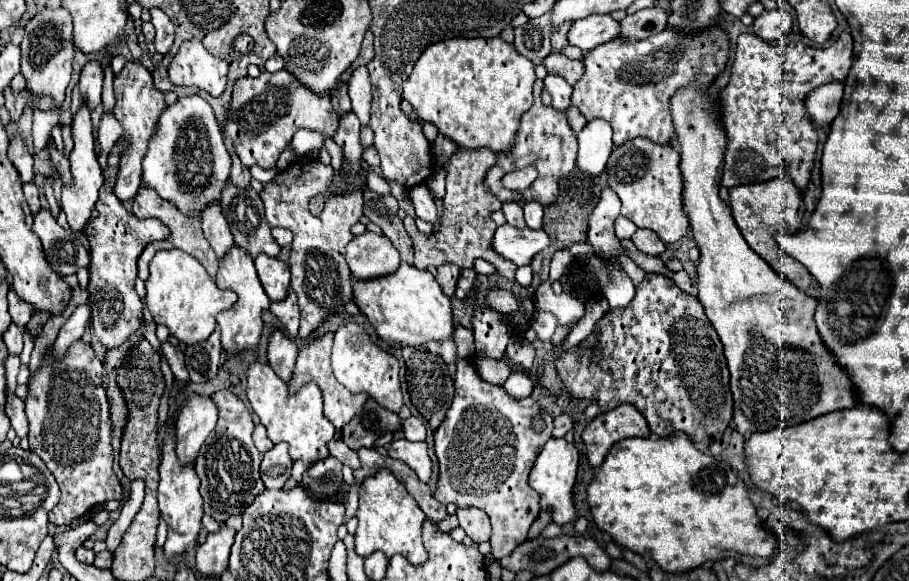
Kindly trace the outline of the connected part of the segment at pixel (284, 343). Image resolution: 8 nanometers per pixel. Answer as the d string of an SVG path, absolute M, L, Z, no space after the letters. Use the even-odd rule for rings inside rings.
M276 331L268 341L268 363L282 381L292 379L292 371L298 357L298 345L282 331Z

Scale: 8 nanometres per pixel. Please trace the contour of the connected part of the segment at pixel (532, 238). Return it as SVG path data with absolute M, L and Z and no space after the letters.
M508 223L496 229L492 249L514 265L530 265L536 253L550 247L550 235L546 231L530 231L528 227L518 231Z

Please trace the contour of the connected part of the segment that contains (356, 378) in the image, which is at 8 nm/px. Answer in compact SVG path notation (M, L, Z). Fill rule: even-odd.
M356 323L342 325L334 335L332 347L332 371L334 377L352 393L368 393L382 407L398 413L402 407L402 389L398 379L398 359L392 353L386 353L376 343L372 343L370 335L364 327Z

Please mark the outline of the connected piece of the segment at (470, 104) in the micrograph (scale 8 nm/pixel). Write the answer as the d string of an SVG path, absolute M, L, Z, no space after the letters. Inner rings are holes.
M446 39L428 47L404 83L404 99L420 119L432 121L438 131L460 147L488 147L506 153L516 141L520 117L532 105L534 65L512 43L494 39Z

